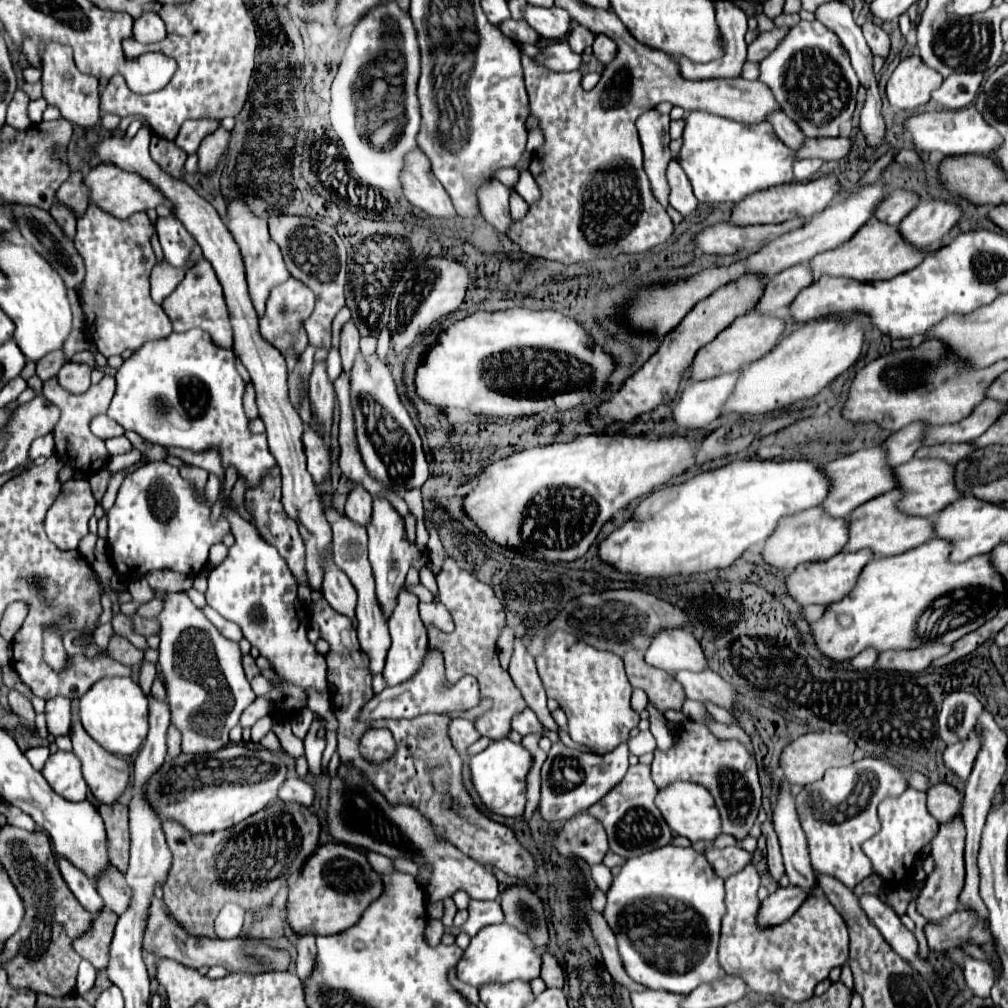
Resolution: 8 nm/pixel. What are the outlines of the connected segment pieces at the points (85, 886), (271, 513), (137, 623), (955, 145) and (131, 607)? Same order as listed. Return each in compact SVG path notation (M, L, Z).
M58 858L58 866L60 866L60 872L68 884L68 888L72 890L72 894L76 896L76 900L92 914L100 912L104 908L104 902L102 898L98 896L96 888L94 888L94 882L82 872L78 870L72 862L68 862L66 858Z
M274 466L266 478L262 478L262 482L258 486L252 486L244 492L244 504L246 504L246 510L248 514L252 516L252 524L256 526L258 534L262 538L266 538L266 542L270 546L274 546L280 556L286 560L290 572L294 574L296 582L302 584L306 582L306 570L304 570L304 542L300 538L300 532L298 532L298 526L294 524L292 518L288 518L288 514L282 510L282 502L280 502L282 494L280 494L280 470L278 466Z
M134 616L134 630L142 636L150 636L150 634L158 634L158 620L144 620L140 616Z
M970 104L962 110L942 110L942 112L922 112L904 120L904 130L910 132L912 144L920 152L940 152L944 156L954 154L990 154L1002 142L1000 134L982 120L982 114Z
M145 577L132 580L128 584L127 590L132 595L132 601L120 605L120 610L129 616L134 615L141 605L148 603L155 595Z

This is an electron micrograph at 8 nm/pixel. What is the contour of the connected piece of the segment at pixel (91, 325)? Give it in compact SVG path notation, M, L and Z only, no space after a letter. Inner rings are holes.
M90 204L86 214L78 220L74 246L78 248L78 254L82 256L86 268L84 282L78 288L78 298L82 304L88 336L96 344L98 352L102 352L106 358L112 354L122 354L124 350L138 350L138 346L142 346L144 342L158 340L172 332L170 318L150 296L150 270L156 264L156 256L150 244L152 234L154 224L146 216L146 212L136 212L124 220L118 220L98 210L98 206Z

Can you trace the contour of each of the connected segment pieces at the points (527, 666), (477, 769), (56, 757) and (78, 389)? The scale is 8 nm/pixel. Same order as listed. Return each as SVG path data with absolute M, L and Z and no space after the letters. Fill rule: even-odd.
M520 640L514 642L514 656L512 656L508 672L514 680L514 684L518 686L518 690L522 692L522 698L526 700L526 706L530 710L534 710L534 714L538 716L538 720L546 728L556 730L556 722L554 722L554 718L550 716L550 712L546 708L546 692L544 692L542 680L538 676L534 656L530 656L526 652L526 648Z
M508 738L494 740L484 752L472 756L472 780L486 808L500 816L522 816L526 808L526 776L532 768L532 762L532 754L522 744L514 744Z
M58 750L56 754L50 754L42 768L42 776L62 798L68 798L70 802L80 802L86 798L88 786L82 776L80 762L78 758L74 758L72 752Z
M68 362L58 372L58 382L62 388L74 394L82 394L90 388L90 366Z

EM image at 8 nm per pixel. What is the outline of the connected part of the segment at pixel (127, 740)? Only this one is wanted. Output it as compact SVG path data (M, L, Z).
M132 678L98 680L80 698L80 720L84 730L110 754L132 756L142 746L148 734L148 700Z

